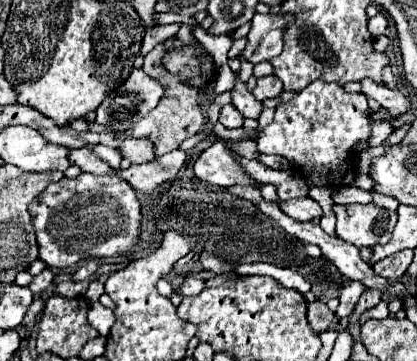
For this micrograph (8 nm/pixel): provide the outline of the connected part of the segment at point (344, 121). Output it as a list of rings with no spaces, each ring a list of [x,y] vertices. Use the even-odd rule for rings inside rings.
[[[313,81],[311,85],[307,85],[299,95],[295,95],[295,99],[283,103],[277,107],[275,113],[275,121],[265,127],[263,135],[257,141],[257,149],[259,153],[277,153],[283,155],[291,161],[293,169],[297,171],[305,171],[305,175],[309,175],[311,171],[319,171],[321,175],[329,177],[333,187],[343,187],[343,185],[353,185],[355,179],[355,153],[353,147],[369,137],[369,117],[365,115],[369,109],[367,99],[363,93],[347,93],[341,85],[337,83],[327,83],[327,81]]]

